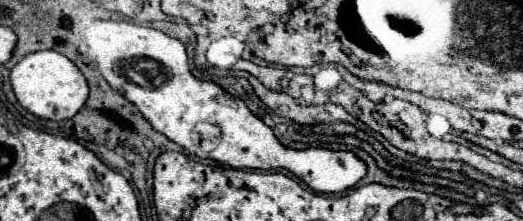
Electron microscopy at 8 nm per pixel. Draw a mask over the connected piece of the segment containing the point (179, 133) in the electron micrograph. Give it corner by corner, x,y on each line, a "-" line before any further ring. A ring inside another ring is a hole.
93,21
85,29
85,43
89,47
87,57
97,65
105,81
117,89
127,101
131,101
151,127
185,147
189,153
201,159
213,159
233,169
279,169
285,167
313,191
341,193
351,189
365,177
367,167
351,151
329,149
303,149
293,151
283,147
273,131
257,119
241,99
231,97
219,85
211,81
199,81
187,67
185,45
163,31
151,27
139,27
129,21
-
199,121
217,123
221,127
221,143
205,153
191,141
191,129

